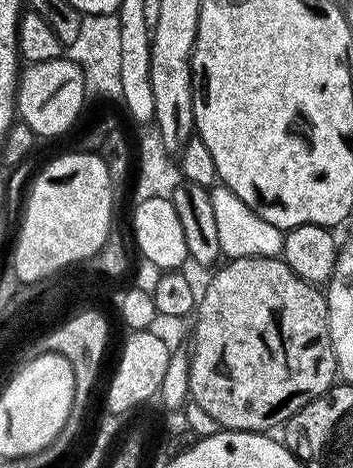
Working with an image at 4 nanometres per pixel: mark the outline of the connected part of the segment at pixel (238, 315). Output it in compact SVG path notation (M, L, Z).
M250 256L249 258L228 259L222 266L216 267L207 284L207 289L202 289L197 300L197 311L194 313L195 333L189 336L189 353L191 365L189 366L190 399L209 418L213 418L220 429L233 432L261 432L270 433L270 428L278 429L287 423L287 419L297 414L313 398L325 394L336 383L337 369L335 367L335 355L329 338L329 318L327 317L326 295L316 285L310 284L293 272L283 258L274 256Z

